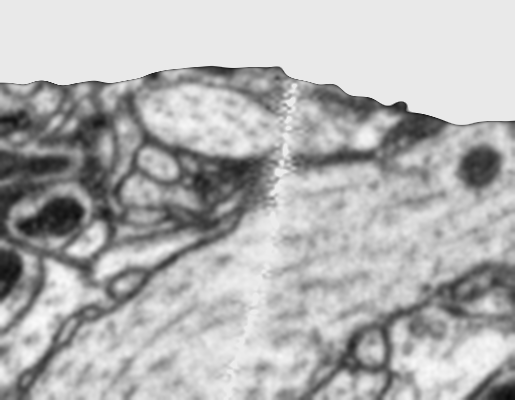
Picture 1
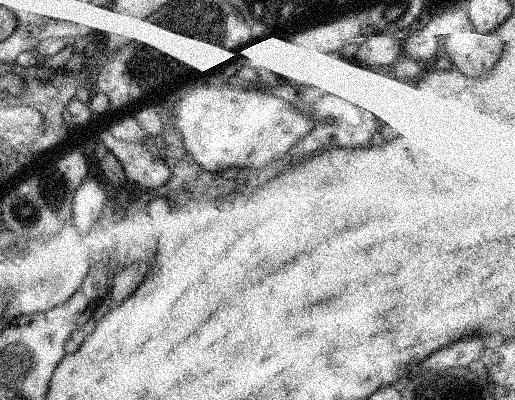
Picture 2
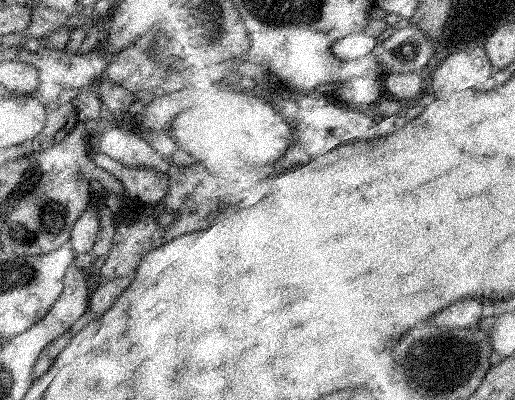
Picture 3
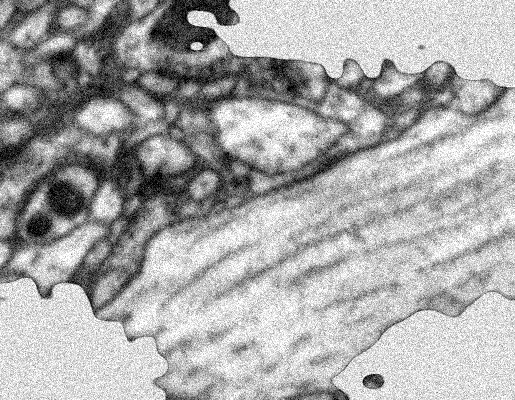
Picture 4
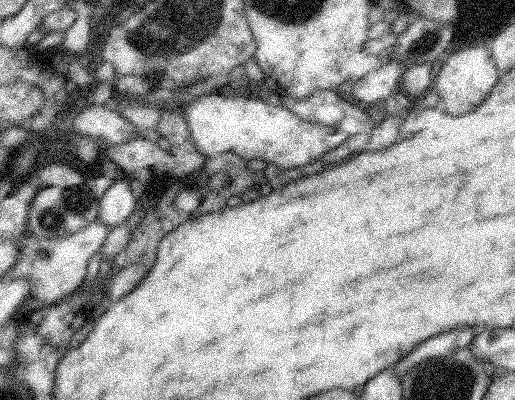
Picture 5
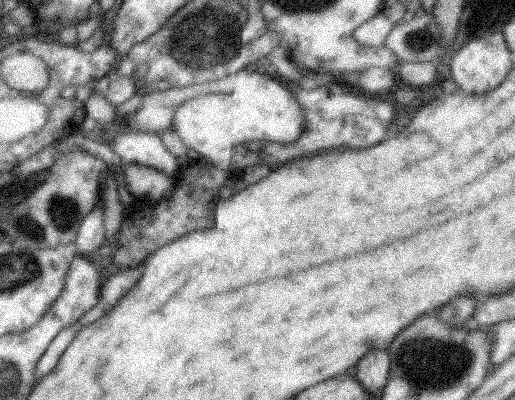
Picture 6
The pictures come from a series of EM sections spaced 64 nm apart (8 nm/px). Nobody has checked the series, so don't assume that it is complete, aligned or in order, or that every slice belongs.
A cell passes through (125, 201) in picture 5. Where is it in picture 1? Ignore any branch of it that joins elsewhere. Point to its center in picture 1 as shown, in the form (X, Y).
(96, 237)

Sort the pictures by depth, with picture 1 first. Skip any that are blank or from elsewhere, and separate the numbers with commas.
1, 6, 3, 2, 5, 4

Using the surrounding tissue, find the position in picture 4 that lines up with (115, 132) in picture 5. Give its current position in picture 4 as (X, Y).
(129, 129)

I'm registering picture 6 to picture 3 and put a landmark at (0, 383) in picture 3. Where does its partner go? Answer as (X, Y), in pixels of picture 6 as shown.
(8, 378)

